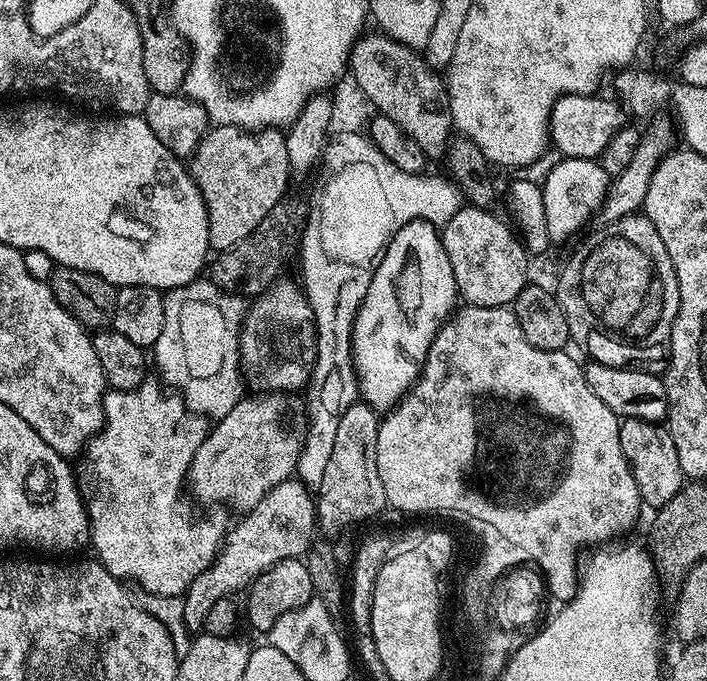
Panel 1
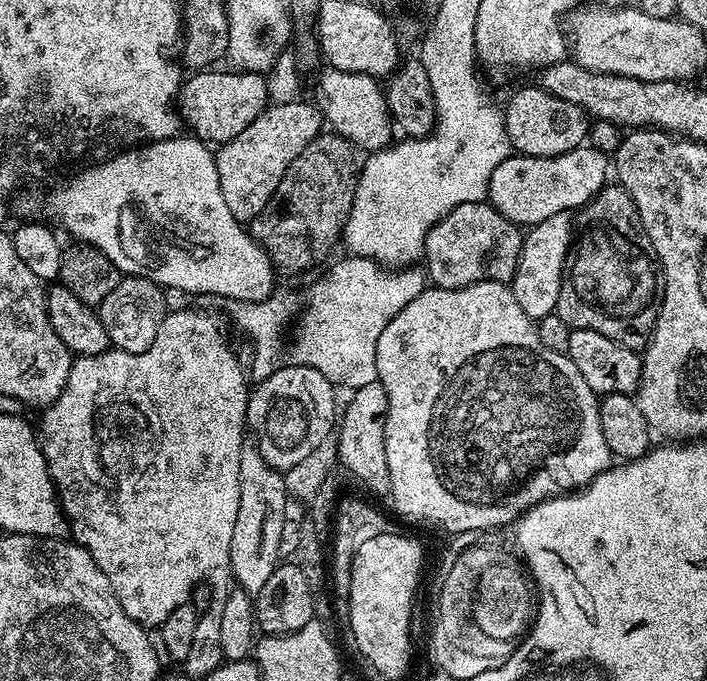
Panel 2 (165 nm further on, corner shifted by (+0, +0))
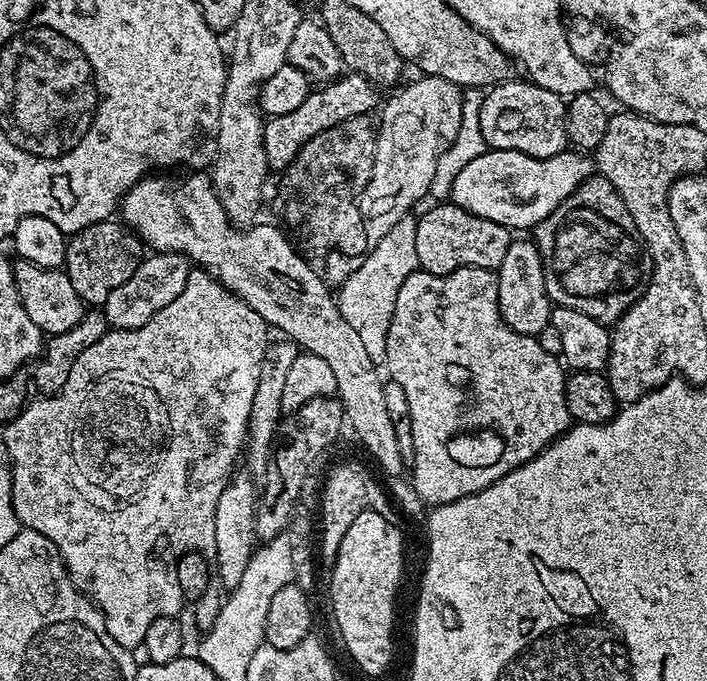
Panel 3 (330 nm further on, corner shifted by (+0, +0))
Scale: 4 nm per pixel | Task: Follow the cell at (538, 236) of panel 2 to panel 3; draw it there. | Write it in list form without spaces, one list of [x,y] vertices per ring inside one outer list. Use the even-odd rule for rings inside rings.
[[[513,239],[510,250],[506,250],[506,258],[502,258],[495,274],[498,282],[498,306],[504,321],[518,334],[539,337],[540,331],[549,327],[554,307],[548,291],[545,257],[531,239]]]

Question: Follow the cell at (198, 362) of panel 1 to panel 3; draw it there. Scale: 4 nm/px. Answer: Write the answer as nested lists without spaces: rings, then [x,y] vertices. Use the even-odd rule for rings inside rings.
[[[409,214],[382,238],[366,255],[362,266],[346,278],[343,285],[338,288],[338,303],[342,318],[358,330],[358,338],[370,354],[370,358],[377,362],[383,361],[386,354],[386,334],[390,330],[390,318],[394,314],[394,306],[398,302],[398,290],[410,274],[420,268],[418,262],[418,246],[414,246],[416,237],[415,215]]]

